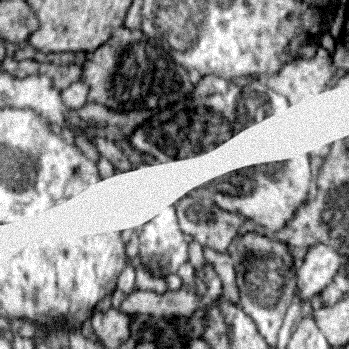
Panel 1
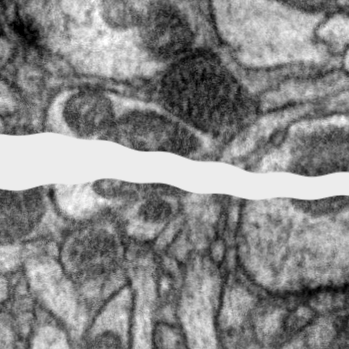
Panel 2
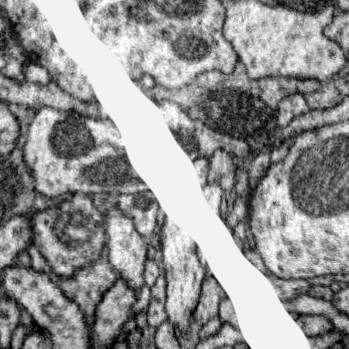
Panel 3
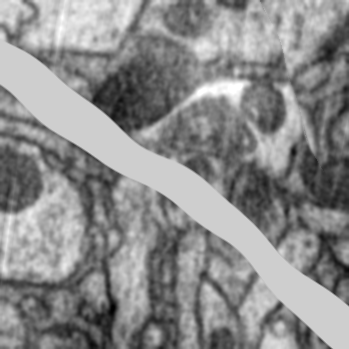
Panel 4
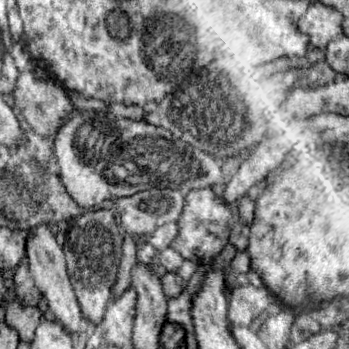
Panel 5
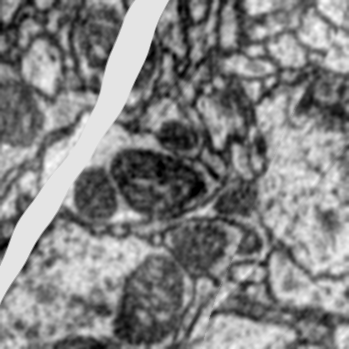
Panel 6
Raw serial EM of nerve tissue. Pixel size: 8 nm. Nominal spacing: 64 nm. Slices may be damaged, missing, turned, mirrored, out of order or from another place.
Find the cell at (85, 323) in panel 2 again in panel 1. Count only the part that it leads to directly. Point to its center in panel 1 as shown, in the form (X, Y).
(322, 263)

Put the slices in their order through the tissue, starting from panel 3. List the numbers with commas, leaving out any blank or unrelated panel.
3, 4, 2, 5, 1, 6

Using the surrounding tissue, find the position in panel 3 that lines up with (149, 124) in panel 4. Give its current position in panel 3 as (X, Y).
(221, 134)

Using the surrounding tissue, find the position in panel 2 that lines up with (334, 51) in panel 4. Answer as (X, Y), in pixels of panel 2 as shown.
(28, 39)

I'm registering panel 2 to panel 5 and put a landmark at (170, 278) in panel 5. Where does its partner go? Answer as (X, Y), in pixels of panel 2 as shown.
(166, 281)

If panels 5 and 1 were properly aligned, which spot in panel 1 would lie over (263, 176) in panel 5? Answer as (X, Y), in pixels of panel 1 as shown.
(87, 146)

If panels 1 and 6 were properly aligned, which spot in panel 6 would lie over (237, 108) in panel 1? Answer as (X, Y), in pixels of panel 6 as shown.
(115, 205)

